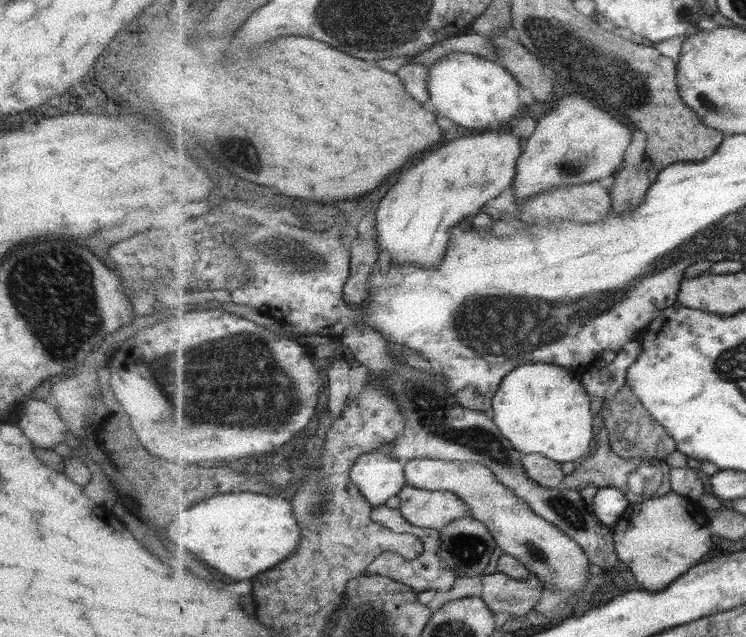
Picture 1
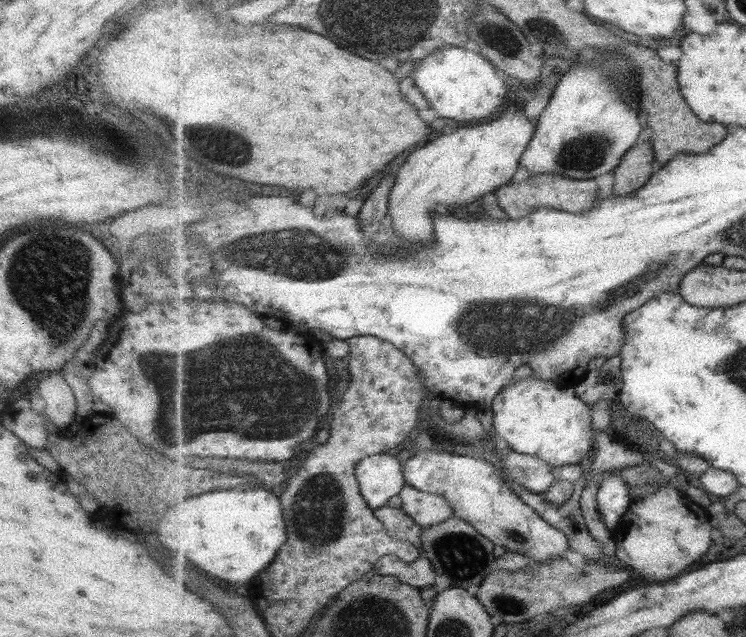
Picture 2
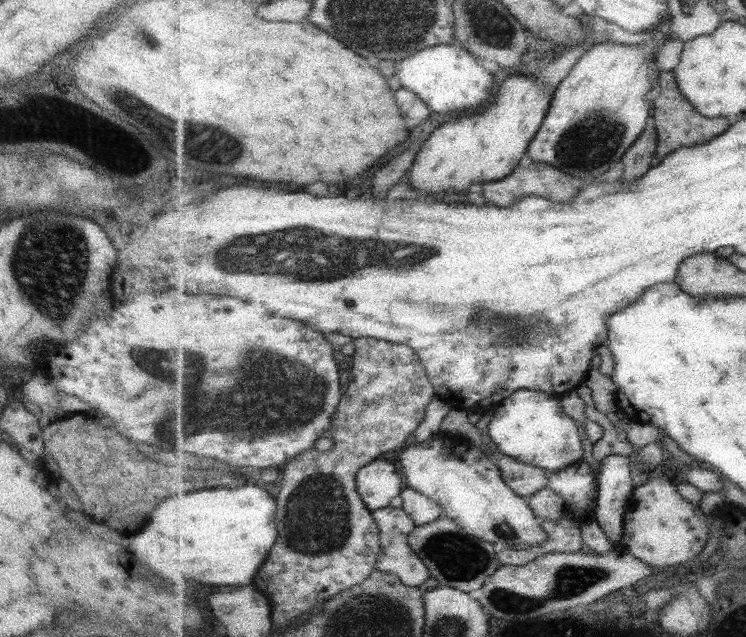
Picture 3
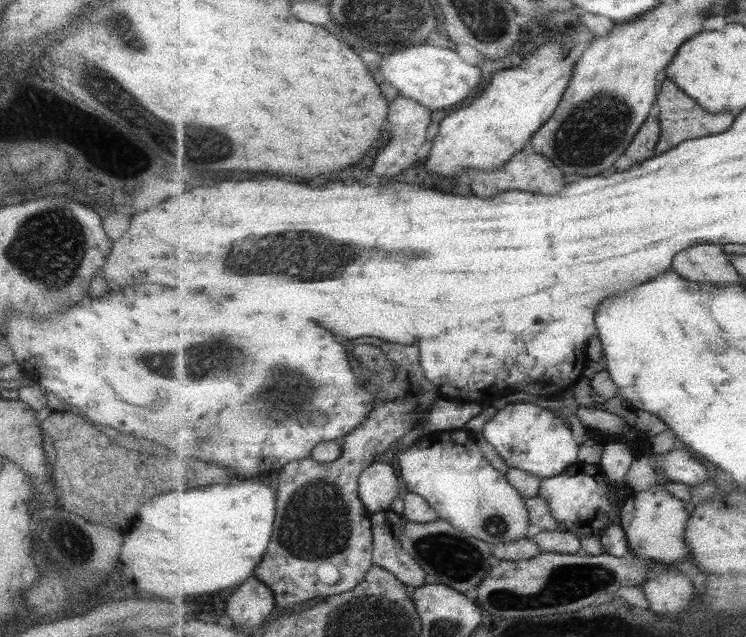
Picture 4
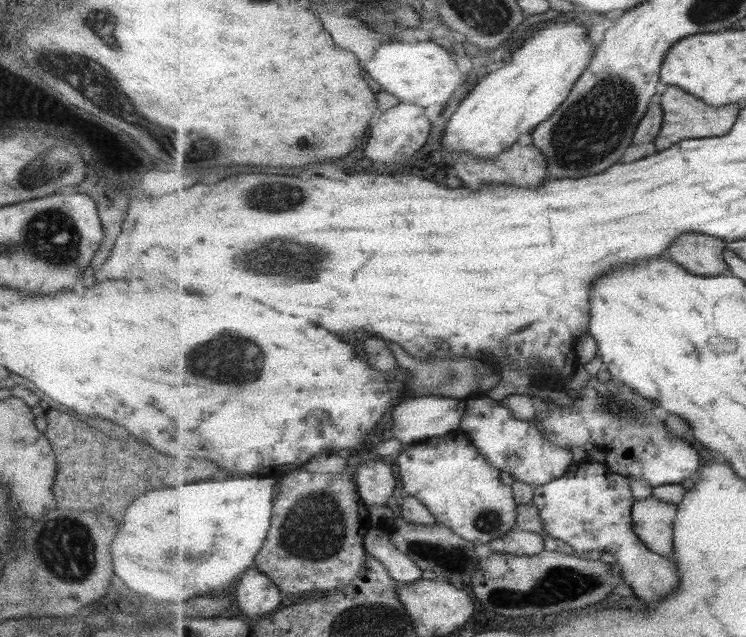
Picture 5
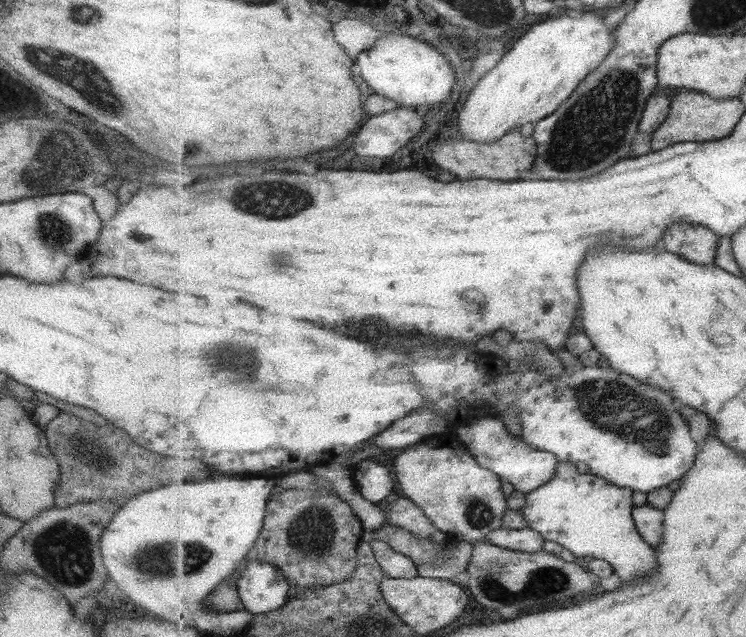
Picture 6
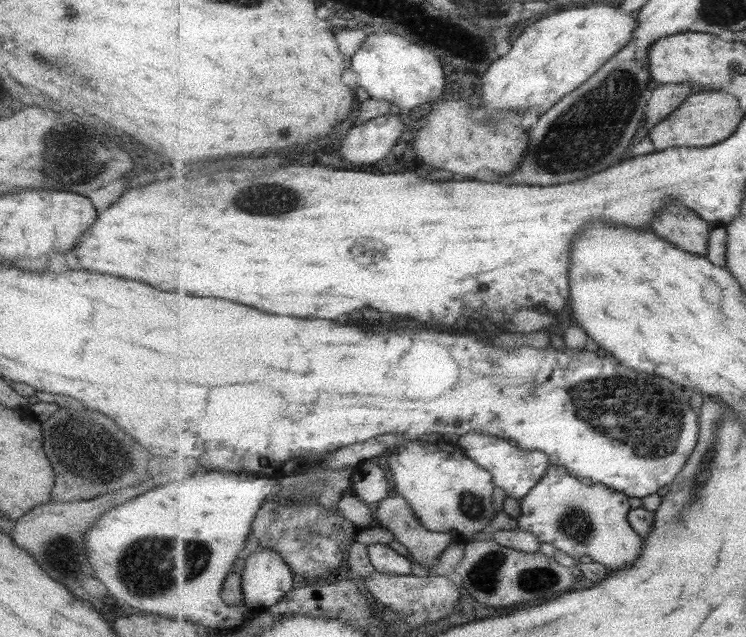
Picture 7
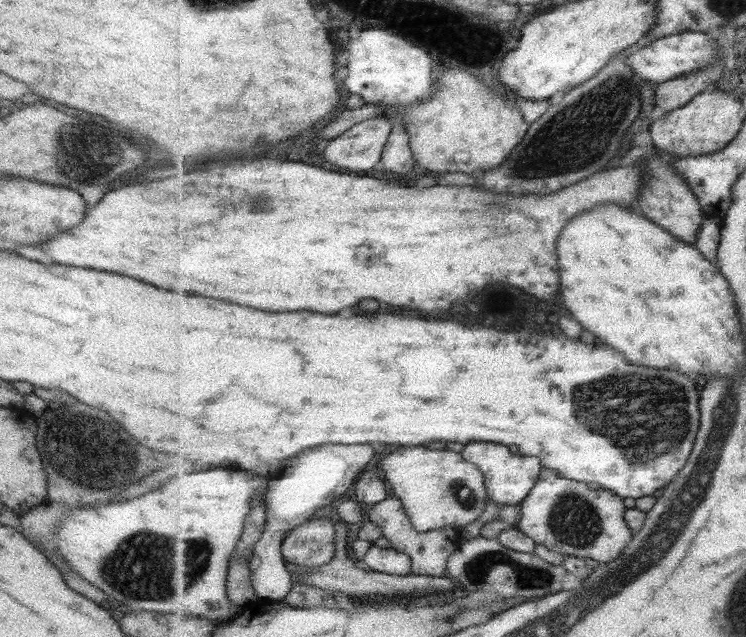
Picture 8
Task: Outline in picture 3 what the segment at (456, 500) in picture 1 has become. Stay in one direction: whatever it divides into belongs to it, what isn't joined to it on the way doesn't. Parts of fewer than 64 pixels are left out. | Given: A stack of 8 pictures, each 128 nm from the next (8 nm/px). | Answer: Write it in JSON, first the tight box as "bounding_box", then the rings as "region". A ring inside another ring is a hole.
{"bounding_box":[400,487,445,527],"region":[[[406,487],[400,496],[404,500],[403,508],[418,527],[431,524],[441,516],[445,516],[445,510],[438,502],[431,500],[431,497],[425,496],[422,492],[417,492],[414,488]]]}

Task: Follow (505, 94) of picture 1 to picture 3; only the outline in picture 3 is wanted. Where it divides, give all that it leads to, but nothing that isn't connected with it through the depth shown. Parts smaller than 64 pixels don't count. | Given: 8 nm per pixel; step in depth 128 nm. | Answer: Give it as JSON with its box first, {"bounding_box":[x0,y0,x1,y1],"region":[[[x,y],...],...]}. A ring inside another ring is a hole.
{"bounding_box":[397,44,495,115],"region":[[[438,44],[399,61],[397,76],[405,88],[413,90],[427,103],[433,114],[449,114],[455,110],[467,110],[466,115],[483,110],[485,102],[493,94],[495,78],[477,60],[475,55],[459,44]]]}

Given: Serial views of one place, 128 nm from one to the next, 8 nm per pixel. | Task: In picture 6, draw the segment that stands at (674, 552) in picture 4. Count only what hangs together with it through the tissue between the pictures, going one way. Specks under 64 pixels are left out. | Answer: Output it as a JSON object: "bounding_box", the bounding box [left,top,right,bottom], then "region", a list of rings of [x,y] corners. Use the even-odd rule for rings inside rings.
{"bounding_box":[634,502,666,548],"region":[[[648,502],[640,507],[634,507],[634,519],[638,531],[642,537],[652,546],[657,548],[663,544],[665,536],[666,512],[663,509],[655,508]]]}

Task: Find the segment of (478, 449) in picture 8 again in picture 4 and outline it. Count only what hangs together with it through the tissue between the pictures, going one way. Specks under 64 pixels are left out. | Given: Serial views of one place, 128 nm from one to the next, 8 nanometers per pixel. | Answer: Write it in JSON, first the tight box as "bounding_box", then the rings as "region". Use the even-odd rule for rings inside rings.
{"bounding_box":[482,400,580,480],"region":[[[525,400],[507,405],[483,425],[482,431],[509,468],[532,472],[542,480],[571,471],[578,463],[580,444],[573,438],[569,422],[550,408]]]}

